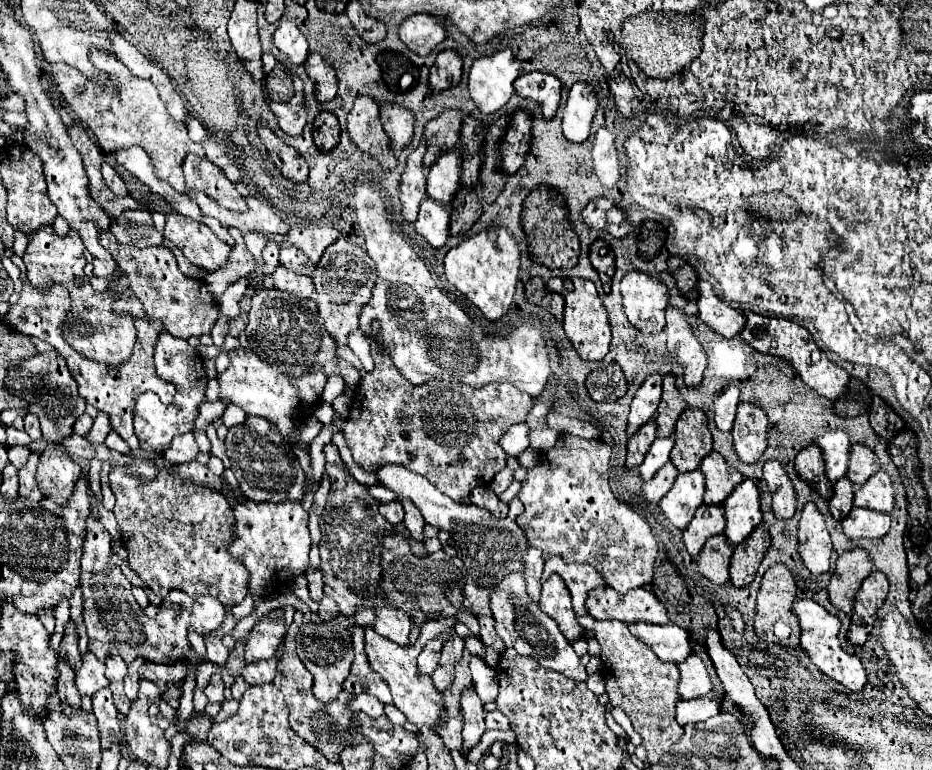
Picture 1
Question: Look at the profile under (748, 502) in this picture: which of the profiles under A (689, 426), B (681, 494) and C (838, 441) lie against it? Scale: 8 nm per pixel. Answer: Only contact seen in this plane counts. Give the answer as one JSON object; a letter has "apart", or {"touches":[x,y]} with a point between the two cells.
{"A":"apart","B":"apart","C":"apart"}

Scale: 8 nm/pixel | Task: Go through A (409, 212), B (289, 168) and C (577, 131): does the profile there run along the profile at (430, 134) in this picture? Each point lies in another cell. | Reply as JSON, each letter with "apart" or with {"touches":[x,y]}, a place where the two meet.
{"A":{"touches":[423,154]},"B":"apart","C":"apart"}

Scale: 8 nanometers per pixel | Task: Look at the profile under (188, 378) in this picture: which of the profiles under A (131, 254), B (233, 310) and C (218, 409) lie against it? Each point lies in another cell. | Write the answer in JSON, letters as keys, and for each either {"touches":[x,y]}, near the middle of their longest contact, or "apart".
{"A":{"touches":[174,335]},"B":"apart","C":{"touches":[197,414]}}

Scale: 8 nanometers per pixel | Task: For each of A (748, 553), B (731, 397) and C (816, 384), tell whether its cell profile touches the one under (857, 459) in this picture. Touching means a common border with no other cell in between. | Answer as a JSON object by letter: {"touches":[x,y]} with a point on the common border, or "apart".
{"A":"apart","B":"apart","C":"apart"}

